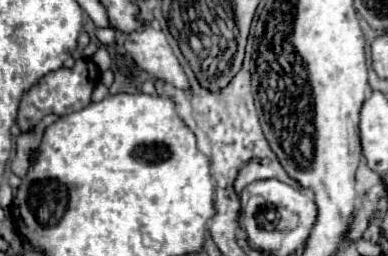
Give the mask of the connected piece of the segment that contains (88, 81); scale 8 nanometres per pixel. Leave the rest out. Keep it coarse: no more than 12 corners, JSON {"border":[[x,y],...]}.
{"border":[[77,59],[43,75],[23,95],[27,133],[49,113],[87,107],[101,71]]}

